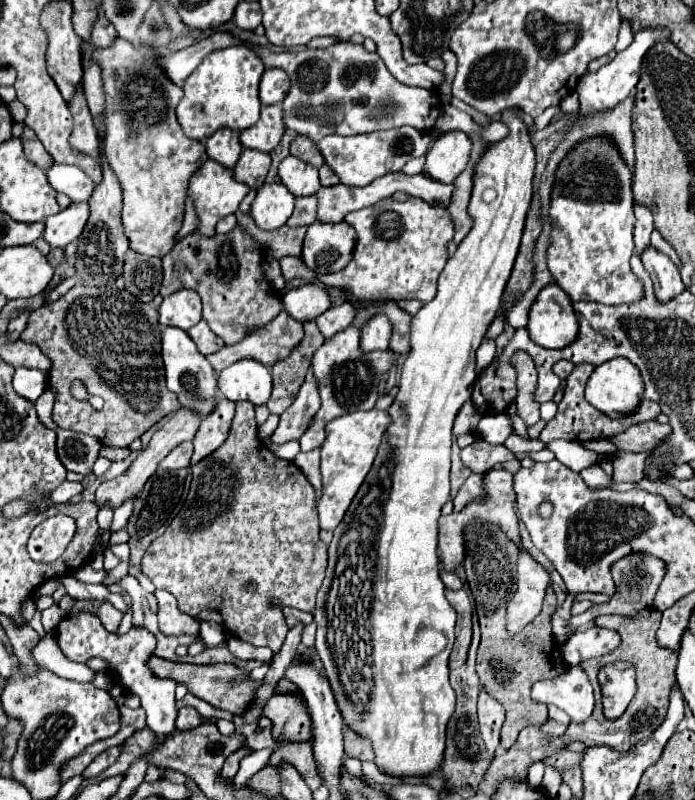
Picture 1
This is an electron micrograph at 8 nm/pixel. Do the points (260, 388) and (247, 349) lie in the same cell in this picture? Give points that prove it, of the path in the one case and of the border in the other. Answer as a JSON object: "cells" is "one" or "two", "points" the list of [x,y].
{"cells":"two","points":[[219,374],[223,369],[243,359],[254,359],[271,368]]}

